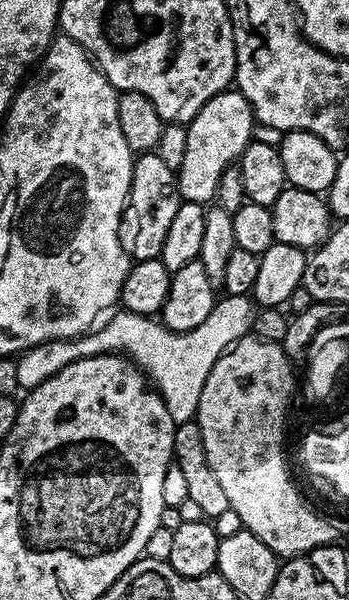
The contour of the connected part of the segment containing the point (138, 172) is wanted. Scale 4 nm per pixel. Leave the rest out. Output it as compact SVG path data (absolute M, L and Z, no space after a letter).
M156 151L142 152L134 159L129 199L119 222L119 242L130 261L156 260L163 250L163 238L175 218L175 210L182 204L177 192L175 169L167 166Z

